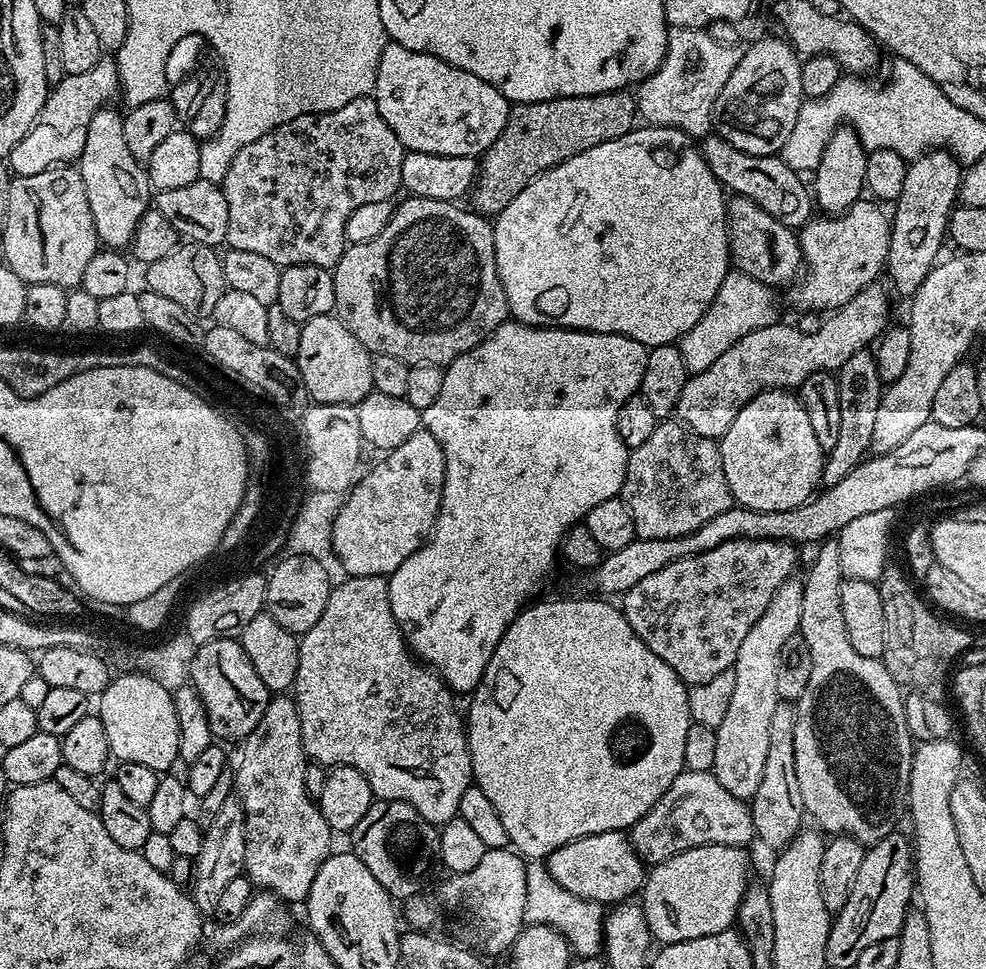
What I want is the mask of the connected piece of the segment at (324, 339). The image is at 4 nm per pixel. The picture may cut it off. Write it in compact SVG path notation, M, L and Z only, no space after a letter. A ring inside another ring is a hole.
M319 316L302 325L300 354L295 361L301 385L309 397L313 396L313 401L359 402L374 391L372 356L332 316Z

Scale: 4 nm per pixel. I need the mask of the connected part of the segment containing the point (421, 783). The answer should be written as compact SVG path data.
M348 576L341 584L337 583L328 593L326 610L322 610L322 618L318 618L318 622L314 622L314 626L310 626L310 630L299 637L299 642L298 674L294 685L294 699L302 726L304 751L307 752L309 761L323 766L337 764L354 766L354 770L361 772L366 778L366 782L370 782L370 790L376 800L406 802L410 806L414 806L414 810L418 810L418 814L422 814L422 818L426 818L426 822L437 826L450 822L458 814L458 802L462 802L462 794L466 794L466 790L473 787L474 784L466 724L462 719L461 709L460 712L456 709L457 697L452 689L444 683L444 679L434 669L417 659L412 649L408 647L408 642L394 618L394 610L390 610L387 579L382 576Z

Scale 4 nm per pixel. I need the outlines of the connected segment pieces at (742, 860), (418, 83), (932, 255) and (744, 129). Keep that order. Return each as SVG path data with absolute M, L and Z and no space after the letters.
M725 844L694 846L674 854L660 864L653 864L644 877L642 895L638 903L644 909L646 926L653 941L661 945L690 942L690 938L706 938L710 934L727 932L736 923L736 911L744 897L744 891L750 886L748 880L748 856L743 847L735 848Z
M391 42L385 43L378 62L374 99L378 114L386 118L386 126L394 130L407 151L443 156L483 156L498 134L502 134L502 126L506 126L510 111L510 101L494 90L490 82L482 82L482 78L474 78L474 74L458 70L458 66L450 66L450 62L442 62L442 58L406 50L406 46Z
M933 150L931 152L925 152L923 156L918 156L918 157L916 157L915 160L913 160L913 161L911 161L911 163L909 163L908 173L906 174L906 182L902 182L902 194L899 196L898 199L896 199L894 201L894 208L896 208L896 213L893 211L890 216L890 223L892 226L892 237L890 238L890 246L888 247L888 263L886 265L886 276L889 276L889 278L892 279L893 285L891 284L891 287L894 289L894 292L895 292L894 287L896 287L896 292L898 295L905 296L905 298L911 298L911 297L915 296L916 291L918 290L918 286L922 286L922 282L926 278L926 274L930 274L930 270L932 269L932 267L934 267L934 265L936 265L938 263L938 261L941 259L942 253L940 253L940 247L943 246L944 240L945 240L945 244L946 244L946 237L948 236L948 220L952 216L952 209L957 207L957 204L958 204L958 197L960 195L961 179L962 179L962 165L961 165L960 161L957 160L956 157L953 156L952 153L950 153L950 152L946 152L943 150Z
M764 36L744 48L744 56L738 62L734 74L730 74L730 82L722 86L722 94L716 97L714 108L714 120L724 128L732 128L732 143L746 146L747 152L759 156L783 153L786 138L790 138L790 130L794 130L794 122L798 122L798 110L806 99L802 90L801 57L797 56L787 39L776 36Z

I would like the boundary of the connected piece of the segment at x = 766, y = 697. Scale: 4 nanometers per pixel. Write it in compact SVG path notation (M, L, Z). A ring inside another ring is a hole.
M793 578L781 586L774 594L774 598L770 598L770 604L766 606L762 618L758 618L758 622L754 622L754 626L750 626L745 640L742 641L742 646L738 646L738 658L730 669L734 674L734 695L730 697L730 707L726 710L722 722L715 729L716 746L711 773L718 778L718 782L722 782L722 786L726 790L730 790L730 794L734 794L734 798L745 802L751 801L758 790L758 782L762 782L762 770L766 766L766 753L770 750L770 721L774 718L774 706L778 706L782 702L778 686L778 674L782 667L780 655L783 654L788 639L790 639L790 644L793 637L799 633L803 589L803 583L799 579Z

